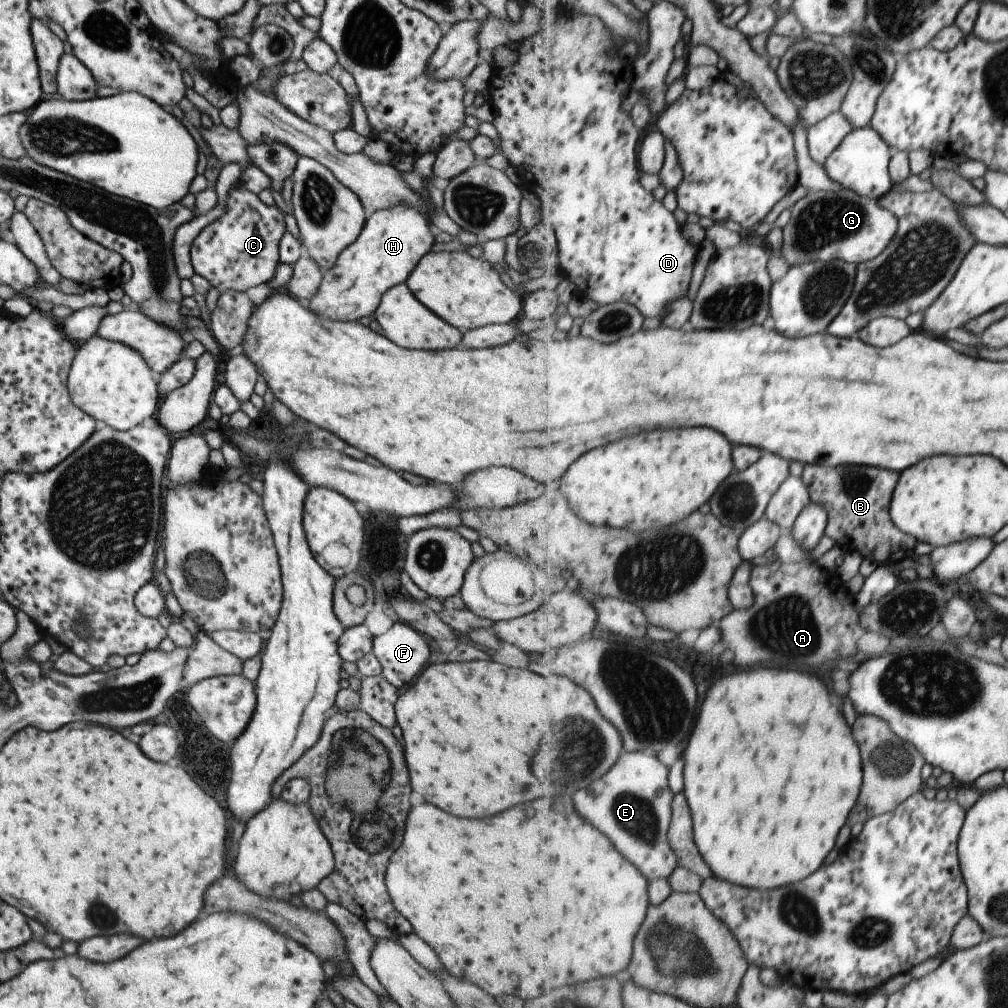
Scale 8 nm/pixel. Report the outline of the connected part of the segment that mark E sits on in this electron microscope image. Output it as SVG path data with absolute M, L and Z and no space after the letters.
M642 751L623 752L609 774L575 794L575 804L579 814L583 814L583 818L587 818L593 826L599 826L599 830L603 830L603 834L607 834L611 842L619 846L619 852L633 862L650 881L670 879L680 866L669 838L674 805L674 795L669 788L669 768L657 755Z

